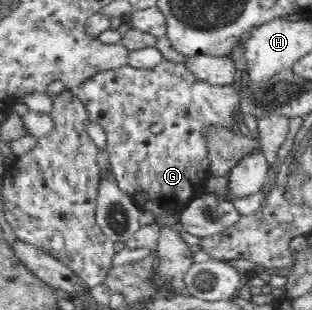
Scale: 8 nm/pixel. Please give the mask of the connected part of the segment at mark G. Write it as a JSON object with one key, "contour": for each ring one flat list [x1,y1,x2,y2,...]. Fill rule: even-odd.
{"contour":[[165,59,151,69,135,69,126,65,99,72,83,82,75,93,86,106,90,121,101,125,105,131,106,150,119,188,129,193,142,211,152,212,155,219,167,212,177,212,181,206,187,206,191,198,206,192,205,178,209,178,211,173,207,128,234,129,233,112,239,112,239,92,231,84,211,85,194,76,185,64]]}

